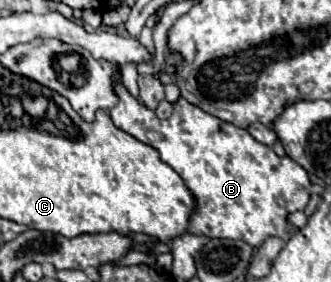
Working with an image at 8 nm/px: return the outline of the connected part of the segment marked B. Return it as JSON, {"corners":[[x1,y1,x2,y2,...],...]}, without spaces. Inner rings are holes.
{"corners":[[118,70,112,80,118,104,110,110,110,118,116,128,156,148,162,162,180,174,198,200,190,218,190,234,244,240,254,248,264,244,268,236,282,240,292,236,294,226,288,222,288,214,306,208,312,188,308,172,302,166,288,156,276,156,270,146,256,142,248,130,214,118,184,98,174,104,170,120,160,120,126,90]]}

